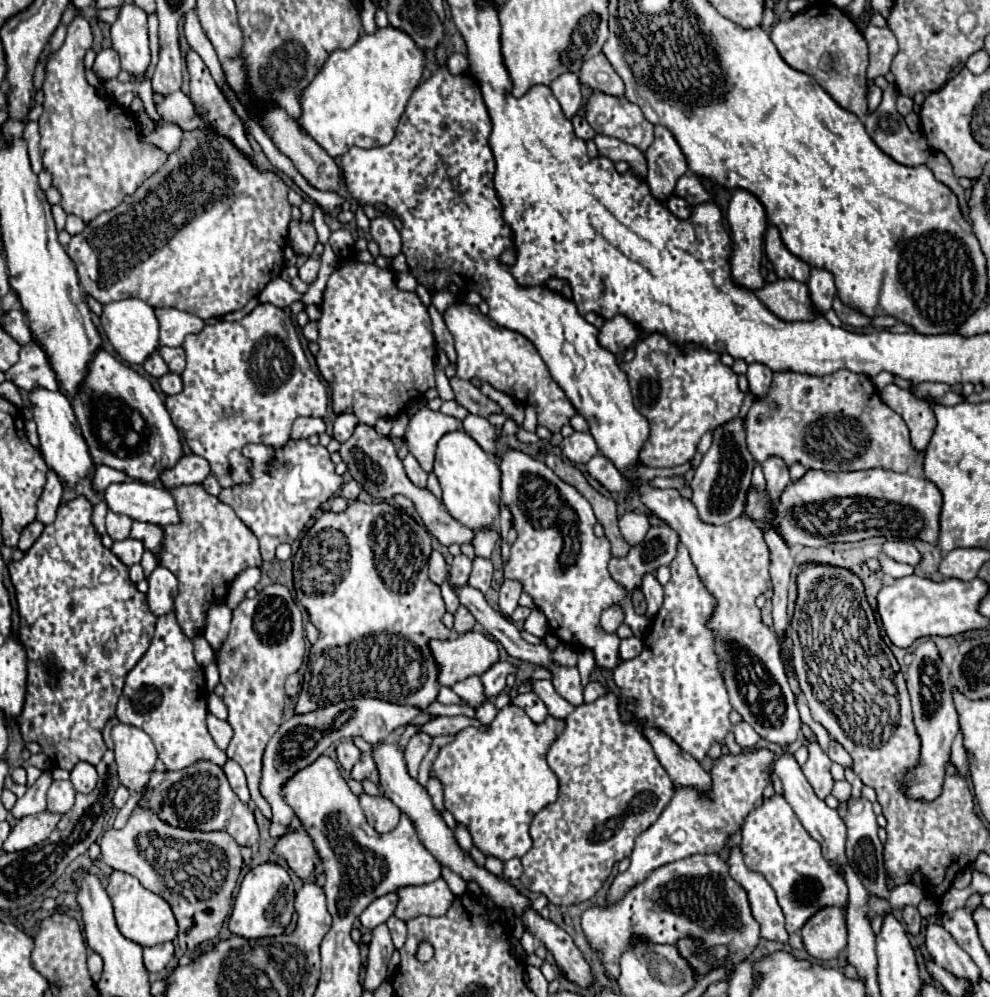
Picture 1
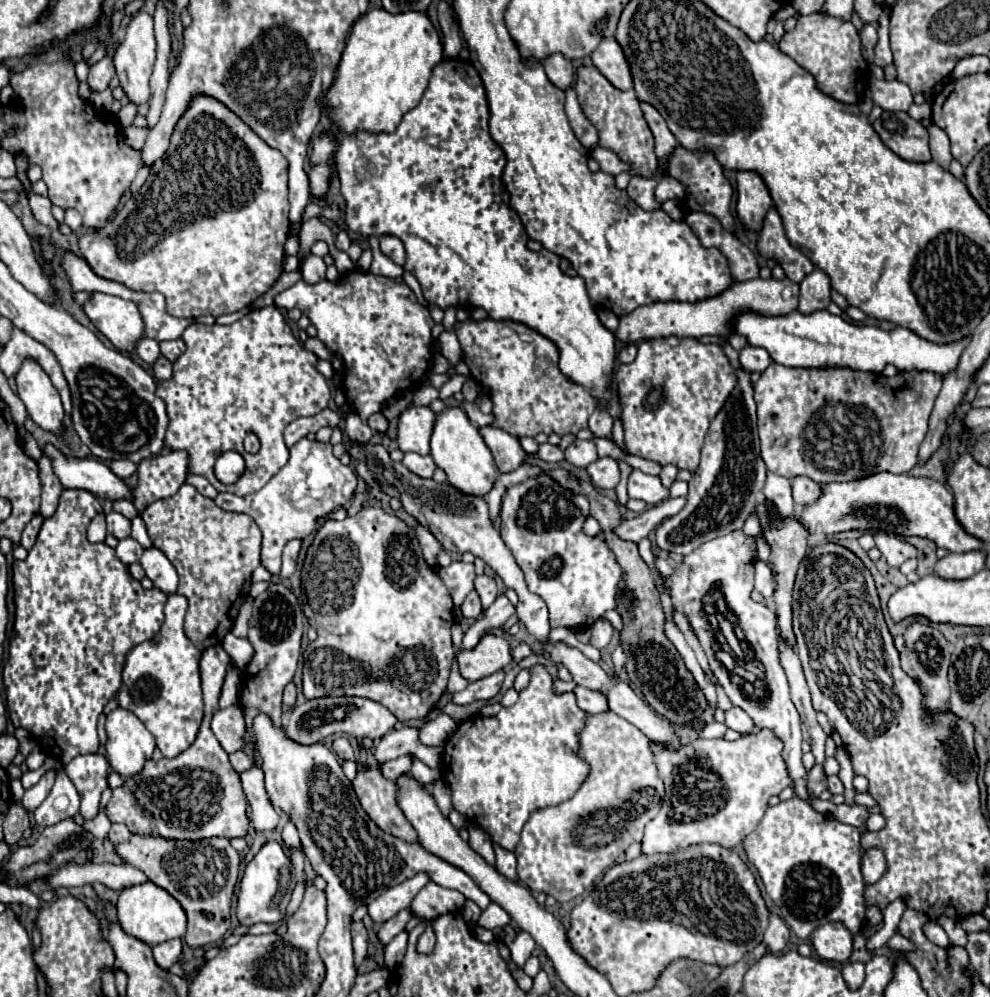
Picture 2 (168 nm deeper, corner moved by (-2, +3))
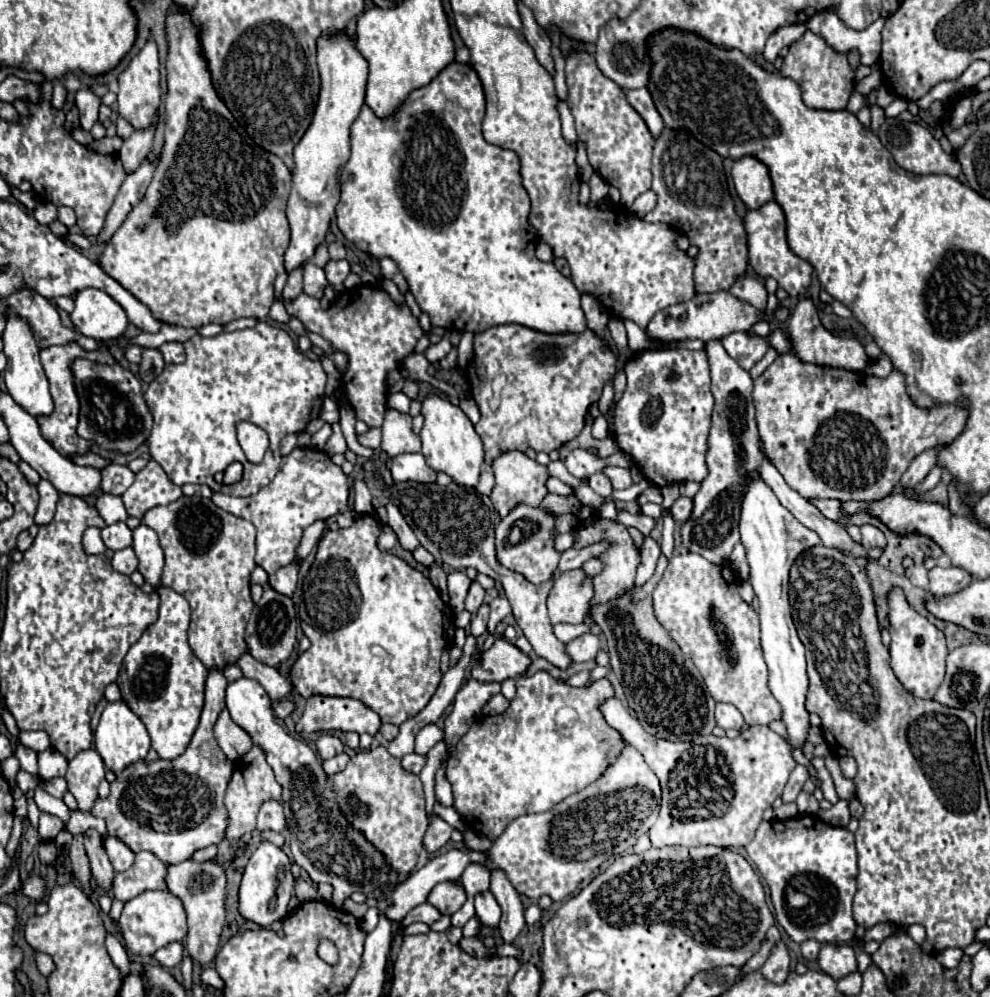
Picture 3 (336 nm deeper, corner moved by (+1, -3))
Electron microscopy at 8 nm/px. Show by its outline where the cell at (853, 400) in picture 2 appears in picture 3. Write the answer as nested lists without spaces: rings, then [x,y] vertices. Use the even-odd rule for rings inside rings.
[[[779,355],[765,369],[765,373],[759,375],[753,383],[755,383],[753,385],[753,403],[755,403],[755,411],[757,411],[757,427],[759,427],[759,437],[765,443],[765,453],[771,459],[771,463],[777,467],[777,471],[783,475],[783,479],[789,483],[789,487],[793,487],[805,499],[839,499],[839,501],[875,501],[875,499],[881,499],[893,491],[893,487],[899,483],[901,475],[907,471],[909,463],[921,451],[927,451],[927,449],[933,449],[933,447],[939,447],[939,445],[953,441],[965,429],[965,421],[967,421],[967,405],[937,405],[933,409],[915,407],[913,401],[909,399],[907,391],[905,391],[905,377],[897,369],[893,369],[887,379],[865,377],[859,383],[859,373],[855,373],[855,371],[803,363],[795,355]]]

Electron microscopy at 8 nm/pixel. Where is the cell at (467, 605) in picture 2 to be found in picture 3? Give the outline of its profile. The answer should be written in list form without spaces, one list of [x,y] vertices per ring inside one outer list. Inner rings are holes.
[[[473,581],[471,589],[469,589],[469,595],[465,599],[465,609],[475,615],[477,609],[481,607],[481,603],[483,603],[483,597],[485,597],[485,589],[477,581]]]

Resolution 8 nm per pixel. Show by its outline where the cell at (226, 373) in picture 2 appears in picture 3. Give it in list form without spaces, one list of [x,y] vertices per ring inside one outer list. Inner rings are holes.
[[[259,321],[251,329],[243,331],[221,331],[215,337],[195,335],[185,341],[187,359],[183,365],[165,365],[163,373],[147,387],[143,399],[153,413],[153,427],[147,439],[151,459],[157,461],[169,475],[175,485],[187,483],[205,483],[213,491],[231,495],[231,497],[249,497],[259,489],[269,485],[279,471],[281,455],[279,443],[287,433],[301,433],[309,421],[319,417],[323,397],[325,397],[325,371],[319,361],[311,361],[303,355],[287,331],[271,327],[265,321]],[[251,421],[269,435],[269,449],[259,465],[247,461],[245,453],[239,447],[235,423]],[[233,461],[243,463],[245,475],[237,485],[217,485],[215,473],[225,471]]]

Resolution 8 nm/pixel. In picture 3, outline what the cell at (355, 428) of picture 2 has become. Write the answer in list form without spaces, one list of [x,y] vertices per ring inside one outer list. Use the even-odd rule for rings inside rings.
[[[369,429],[365,435],[359,435],[359,443],[369,449],[377,449],[381,445],[381,431],[379,429]]]

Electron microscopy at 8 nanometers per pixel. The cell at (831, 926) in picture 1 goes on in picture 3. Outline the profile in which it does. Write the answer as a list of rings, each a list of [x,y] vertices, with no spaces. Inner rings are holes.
[[[833,943],[823,945],[821,951],[819,951],[819,961],[817,963],[835,981],[857,971],[855,951],[849,945],[833,945]]]

